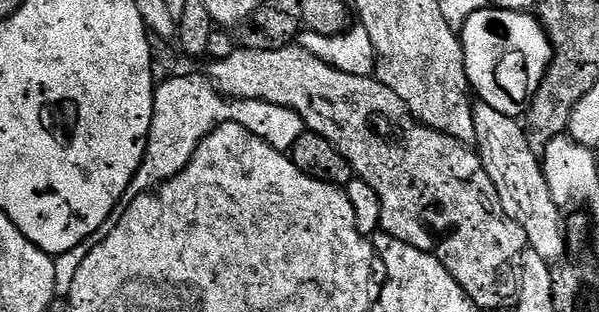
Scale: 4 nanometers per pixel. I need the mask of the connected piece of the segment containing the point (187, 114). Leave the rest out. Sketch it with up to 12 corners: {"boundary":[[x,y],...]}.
{"boundary":[[198,74],[157,83],[146,151],[118,210],[174,178],[235,122],[288,152],[295,110],[227,98]]}

